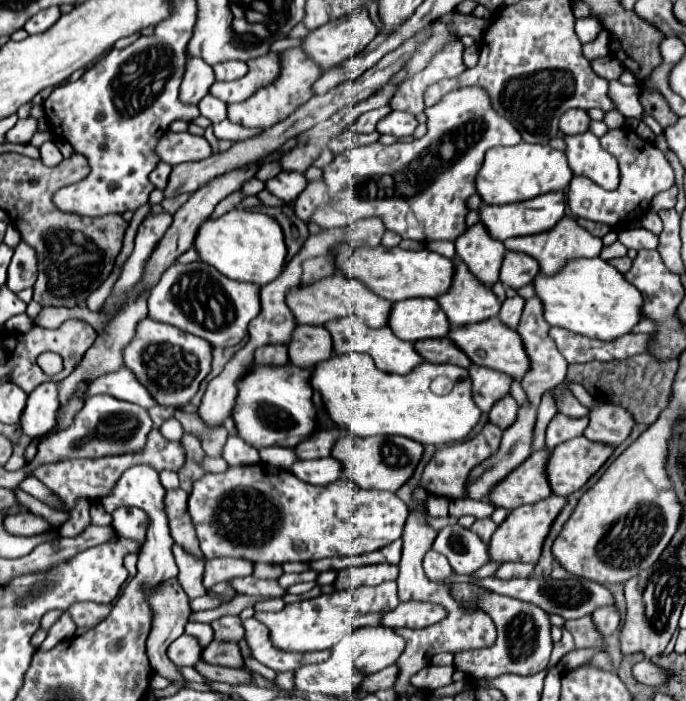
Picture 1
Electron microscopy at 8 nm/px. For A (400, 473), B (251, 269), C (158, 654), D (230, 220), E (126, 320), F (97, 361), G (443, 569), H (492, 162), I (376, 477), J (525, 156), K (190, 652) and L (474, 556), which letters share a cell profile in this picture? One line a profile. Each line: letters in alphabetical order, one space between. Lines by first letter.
A I
B D
C
E F
G
H J
K
L

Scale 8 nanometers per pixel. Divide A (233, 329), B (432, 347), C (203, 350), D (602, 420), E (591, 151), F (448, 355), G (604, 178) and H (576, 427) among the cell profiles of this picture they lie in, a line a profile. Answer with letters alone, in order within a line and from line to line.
A
B F
C
D
E G
H

